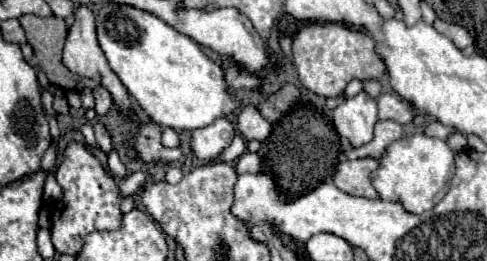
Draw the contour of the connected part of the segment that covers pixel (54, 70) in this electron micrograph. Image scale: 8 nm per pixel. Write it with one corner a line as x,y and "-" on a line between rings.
20,16
18,18
28,42
34,48
36,64
44,70
46,78
66,90
80,90
80,88
94,88
98,82
90,78
80,78
72,74
64,64
62,64
62,48
64,40
68,34
68,24
56,16
40,18
40,16

